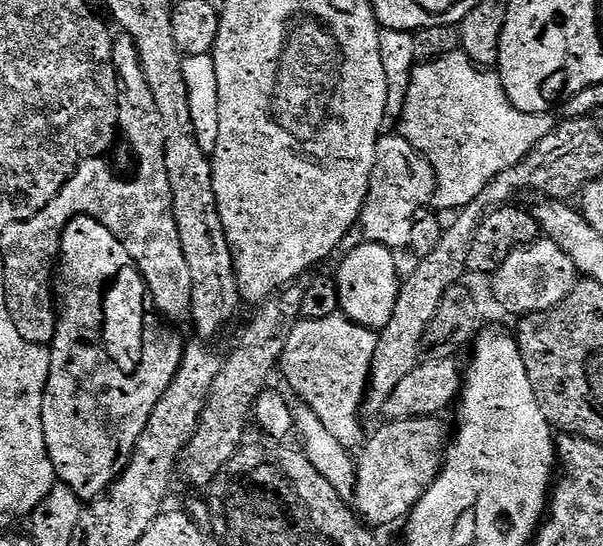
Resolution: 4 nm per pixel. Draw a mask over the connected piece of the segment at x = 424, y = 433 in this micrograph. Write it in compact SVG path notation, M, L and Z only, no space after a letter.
M423 416L413 420L389 420L381 423L381 428L372 437L363 441L356 462L356 486L354 489L355 511L363 523L381 530L387 524L396 524L405 519L413 505L420 500L424 491L436 480L446 451L444 424L436 416Z

